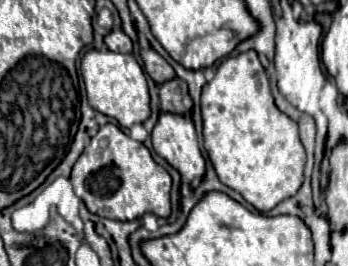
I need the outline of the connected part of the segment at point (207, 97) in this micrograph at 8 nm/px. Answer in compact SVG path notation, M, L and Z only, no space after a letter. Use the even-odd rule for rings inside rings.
M254 50L226 58L220 64L214 80L204 86L200 104L204 120L204 148L222 184L240 192L242 198L248 204L252 204L258 212L270 212L282 200L298 192L298 188L302 186L304 164L306 164L306 152L298 138L298 124L294 124L294 120L290 120L274 104L268 76Z

